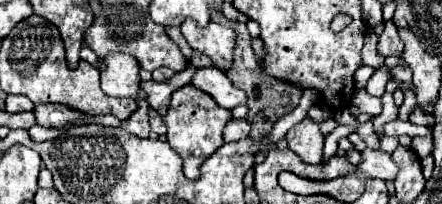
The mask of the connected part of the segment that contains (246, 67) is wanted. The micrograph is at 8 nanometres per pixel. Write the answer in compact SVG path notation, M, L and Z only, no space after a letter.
M237 24L235 28L235 34L237 34L237 46L235 46L235 60L233 60L233 66L231 70L227 72L227 78L233 82L233 86L245 90L247 94L247 122L251 124L251 132L249 132L249 138L251 140L263 140L265 136L271 134L275 122L289 114L297 104L299 104L299 98L301 98L301 88L295 88L287 82L281 82L269 74L263 72L259 60L255 58L253 54L253 48L251 48L251 36L247 32L247 26L245 24Z

